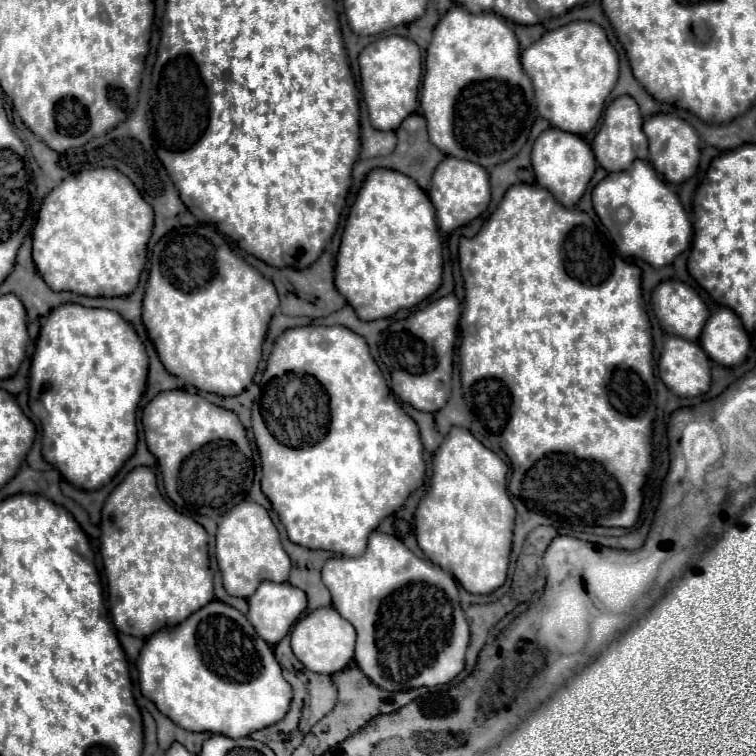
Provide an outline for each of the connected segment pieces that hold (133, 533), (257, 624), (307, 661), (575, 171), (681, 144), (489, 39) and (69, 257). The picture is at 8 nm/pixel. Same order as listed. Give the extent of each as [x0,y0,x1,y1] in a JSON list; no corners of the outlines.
[[101,466,213,638],[247,582,307,646],[291,606,355,674],[531,128,595,208],[643,114,699,184],[421,4,537,166],[33,168,153,296]]

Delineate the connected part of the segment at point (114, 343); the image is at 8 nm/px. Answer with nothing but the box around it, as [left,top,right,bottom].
[31,304,147,490]

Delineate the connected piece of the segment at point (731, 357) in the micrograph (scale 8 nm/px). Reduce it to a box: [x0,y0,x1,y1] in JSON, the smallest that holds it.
[699,308,749,366]

